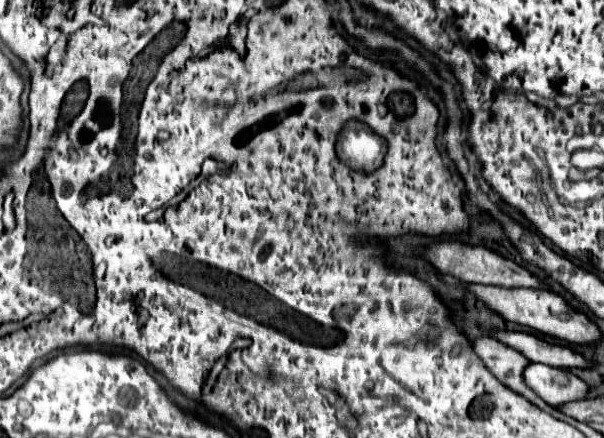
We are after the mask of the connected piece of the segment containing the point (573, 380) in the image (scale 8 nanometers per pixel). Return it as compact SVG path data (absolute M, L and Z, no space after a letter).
M543 363L527 365L523 371L523 381L549 405L583 399L583 391L587 391L587 385L579 377L571 375L571 371L555 369Z

